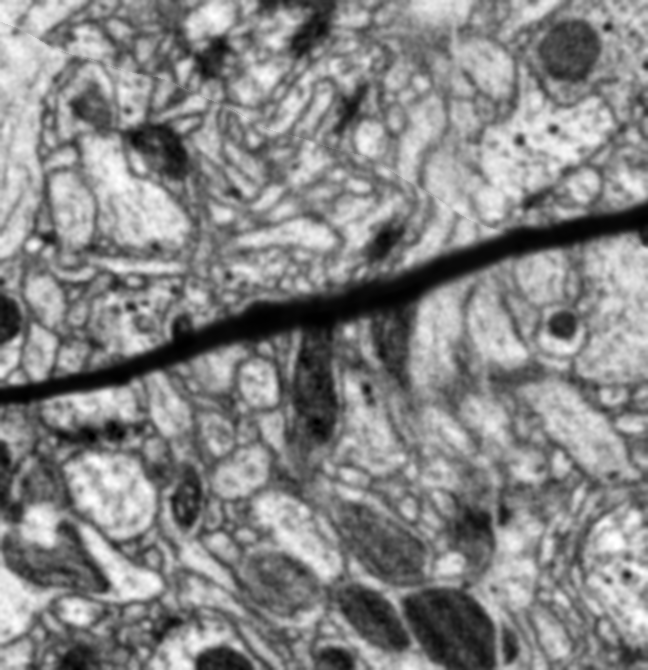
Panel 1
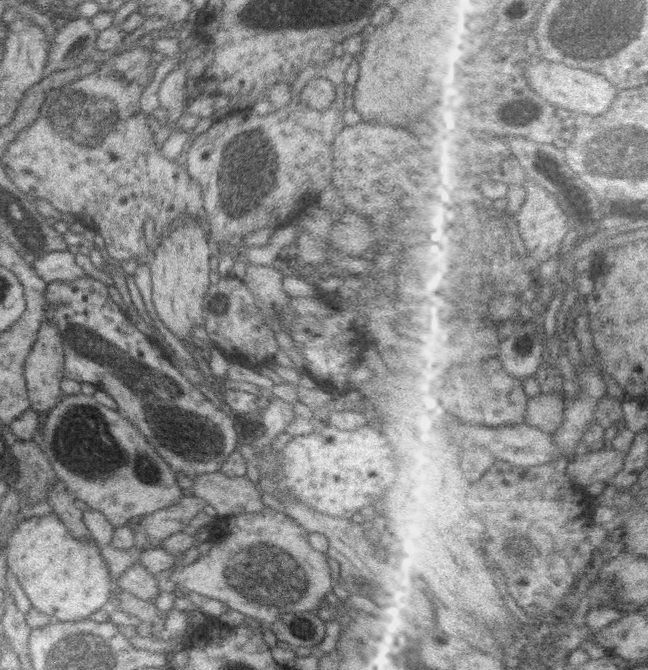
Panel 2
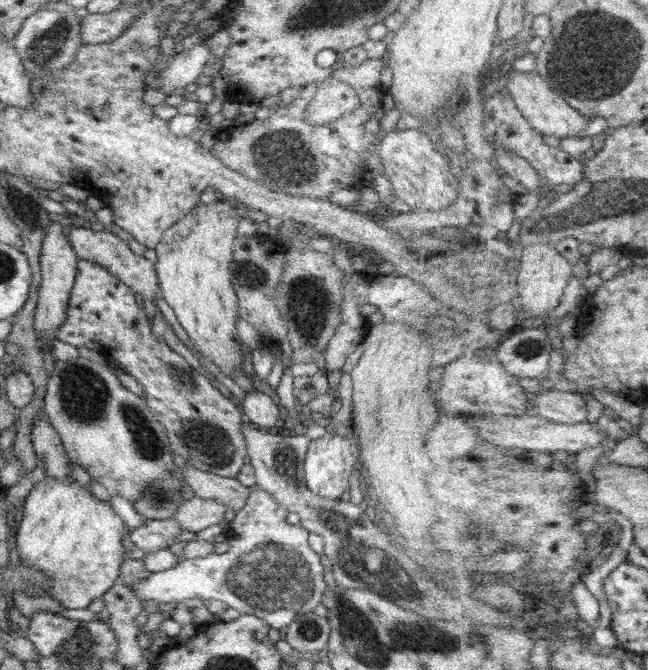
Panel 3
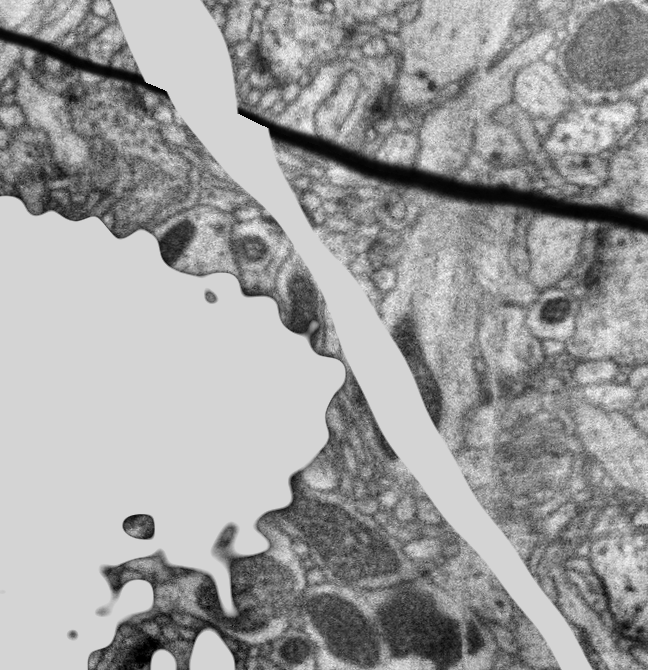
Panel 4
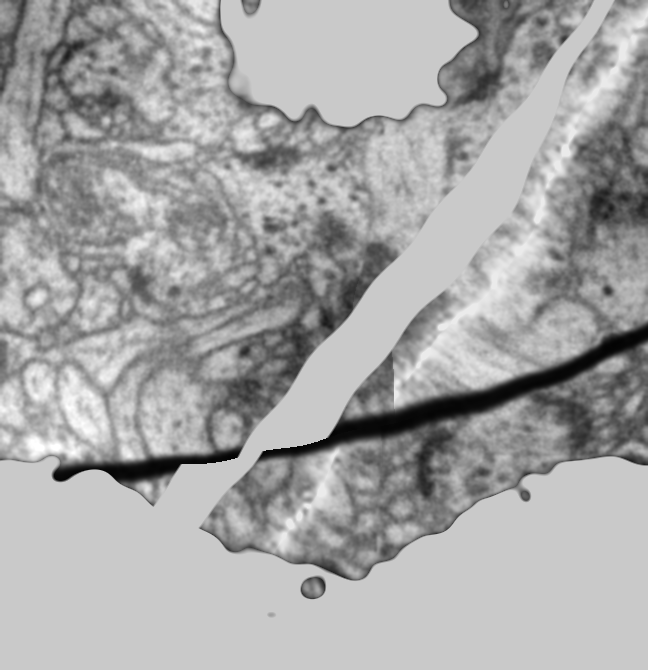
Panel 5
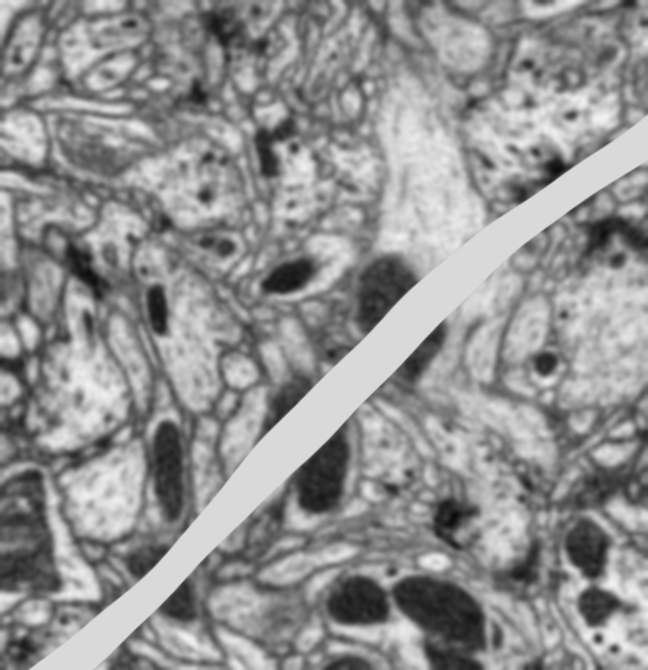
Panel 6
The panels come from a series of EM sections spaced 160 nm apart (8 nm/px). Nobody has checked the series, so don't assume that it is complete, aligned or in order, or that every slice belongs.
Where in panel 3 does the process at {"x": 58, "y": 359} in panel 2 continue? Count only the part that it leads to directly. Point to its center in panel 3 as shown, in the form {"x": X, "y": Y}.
{"x": 58, "y": 262}

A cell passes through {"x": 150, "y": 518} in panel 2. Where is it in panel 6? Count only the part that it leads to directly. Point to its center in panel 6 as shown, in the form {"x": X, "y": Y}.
{"x": 237, "y": 442}

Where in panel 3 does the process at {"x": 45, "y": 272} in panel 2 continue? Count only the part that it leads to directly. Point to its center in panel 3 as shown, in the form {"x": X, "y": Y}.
{"x": 113, "y": 254}

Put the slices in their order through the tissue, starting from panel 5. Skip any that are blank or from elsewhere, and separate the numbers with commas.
5, 6, 1, 4, 3, 2

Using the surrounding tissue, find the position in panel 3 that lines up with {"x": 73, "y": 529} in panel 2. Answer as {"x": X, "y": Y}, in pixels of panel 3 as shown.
{"x": 73, "y": 513}

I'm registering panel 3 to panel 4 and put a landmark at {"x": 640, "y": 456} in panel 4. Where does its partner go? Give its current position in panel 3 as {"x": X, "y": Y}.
{"x": 632, "y": 485}

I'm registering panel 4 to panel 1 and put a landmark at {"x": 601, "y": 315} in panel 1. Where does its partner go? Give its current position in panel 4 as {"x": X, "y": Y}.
{"x": 600, "y": 294}

